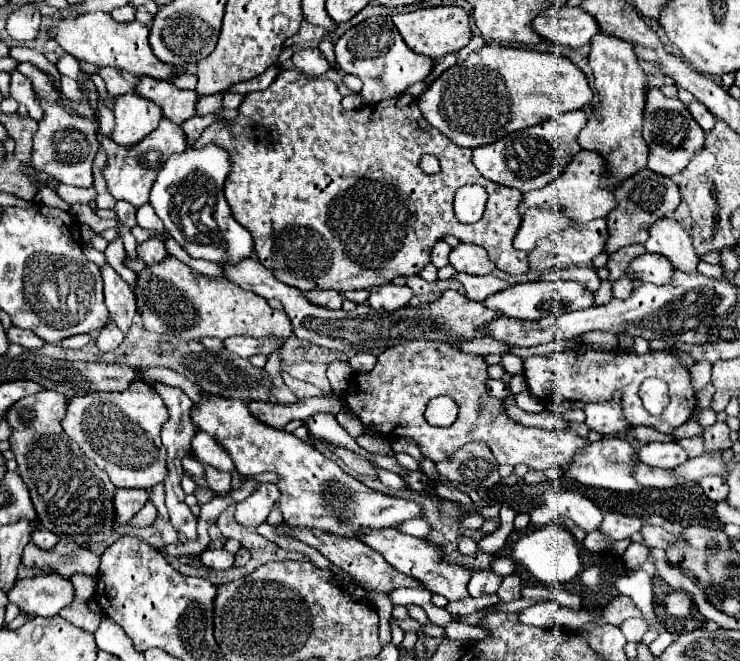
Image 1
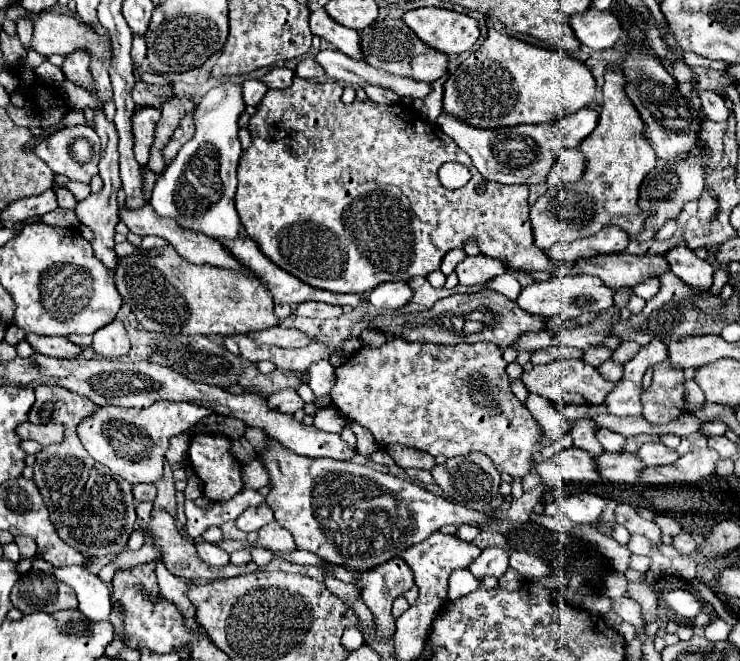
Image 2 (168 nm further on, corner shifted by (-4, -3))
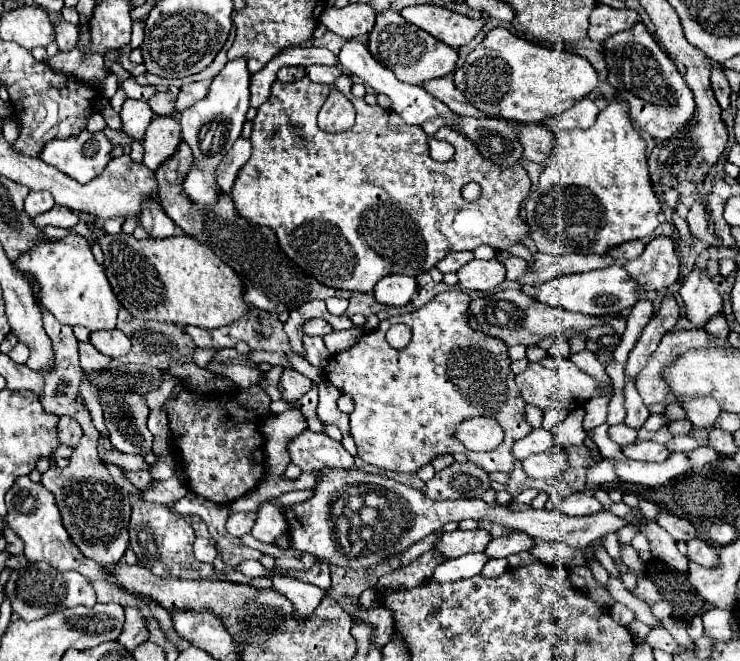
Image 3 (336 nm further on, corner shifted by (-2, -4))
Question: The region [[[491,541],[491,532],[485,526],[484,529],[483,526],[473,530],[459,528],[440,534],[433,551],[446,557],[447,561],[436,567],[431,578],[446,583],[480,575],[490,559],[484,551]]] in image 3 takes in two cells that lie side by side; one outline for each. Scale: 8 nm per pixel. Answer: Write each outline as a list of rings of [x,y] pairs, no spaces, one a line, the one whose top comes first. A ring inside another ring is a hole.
[[[480,526],[478,529],[463,530],[461,528],[449,533],[440,534],[436,540],[433,551],[437,551],[448,559],[454,559],[471,552],[484,552],[488,543],[492,541],[491,532],[487,527]]]
[[[471,552],[461,557],[448,559],[436,567],[431,578],[439,581],[439,583],[468,579],[468,577],[480,575],[489,559],[490,557],[484,552]]]

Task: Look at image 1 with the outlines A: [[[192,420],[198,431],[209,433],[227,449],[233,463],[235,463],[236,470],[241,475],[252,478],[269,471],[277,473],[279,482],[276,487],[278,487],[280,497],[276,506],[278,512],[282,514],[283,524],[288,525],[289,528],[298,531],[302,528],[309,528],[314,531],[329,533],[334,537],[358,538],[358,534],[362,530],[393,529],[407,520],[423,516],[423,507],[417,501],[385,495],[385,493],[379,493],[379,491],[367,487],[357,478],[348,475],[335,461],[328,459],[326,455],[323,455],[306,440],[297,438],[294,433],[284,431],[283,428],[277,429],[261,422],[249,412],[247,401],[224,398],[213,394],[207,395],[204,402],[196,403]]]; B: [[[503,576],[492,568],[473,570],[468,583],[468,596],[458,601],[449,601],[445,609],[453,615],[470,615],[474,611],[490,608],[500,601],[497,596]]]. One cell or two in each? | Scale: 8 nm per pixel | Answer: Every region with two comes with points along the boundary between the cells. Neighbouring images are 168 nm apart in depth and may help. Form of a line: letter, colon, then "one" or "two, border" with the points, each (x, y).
A: one
B: two, border (495, 593), (482, 594), (478, 597), (468, 595)

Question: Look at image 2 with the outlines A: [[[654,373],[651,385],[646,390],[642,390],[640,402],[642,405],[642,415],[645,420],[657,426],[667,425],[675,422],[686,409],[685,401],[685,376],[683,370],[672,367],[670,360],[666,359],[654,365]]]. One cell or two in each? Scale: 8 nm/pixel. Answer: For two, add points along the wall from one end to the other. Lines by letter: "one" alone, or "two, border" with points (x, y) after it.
A: one

